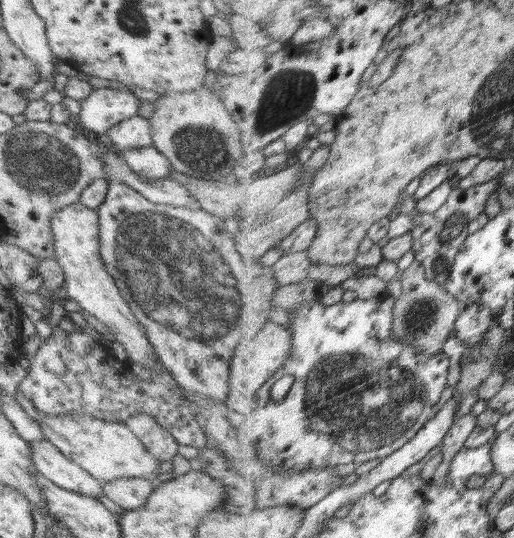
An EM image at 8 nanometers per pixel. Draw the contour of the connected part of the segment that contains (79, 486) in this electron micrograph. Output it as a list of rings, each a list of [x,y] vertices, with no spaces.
[[[47,439],[35,441],[31,448],[31,462],[43,476],[69,492],[99,498],[103,494],[100,482],[75,462],[63,456]]]

